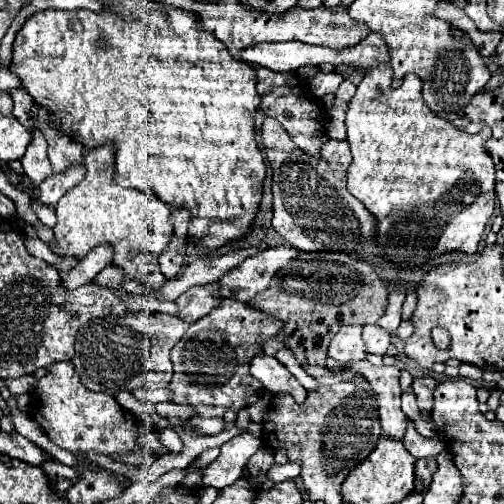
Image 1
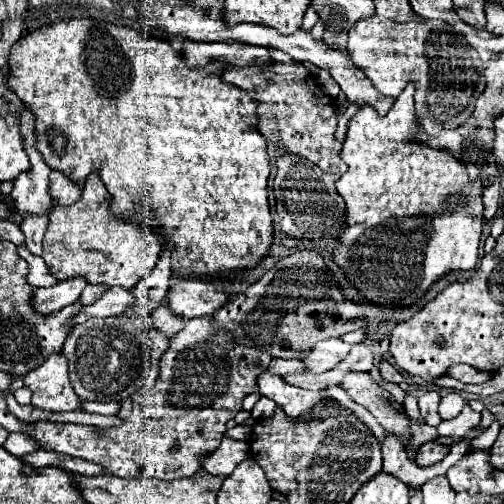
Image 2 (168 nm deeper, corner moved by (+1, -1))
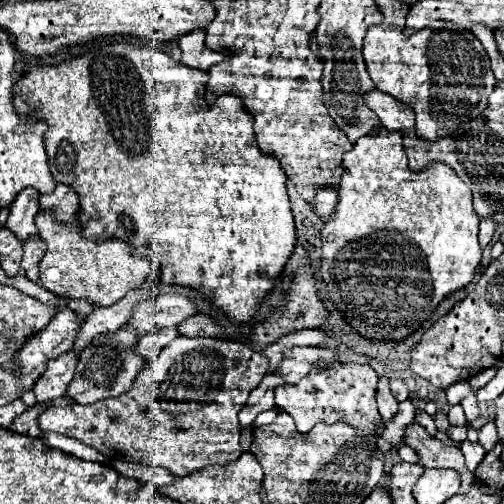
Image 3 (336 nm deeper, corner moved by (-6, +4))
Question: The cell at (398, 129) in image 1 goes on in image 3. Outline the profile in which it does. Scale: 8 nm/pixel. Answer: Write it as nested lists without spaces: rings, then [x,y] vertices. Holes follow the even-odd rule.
[[[380,126],[380,130],[376,134],[366,134],[362,138],[358,138],[358,142],[354,144],[354,148],[350,152],[344,154],[344,168],[346,172],[342,174],[338,192],[340,192],[340,202],[338,202],[338,210],[336,214],[332,214],[332,218],[328,218],[324,222],[324,230],[322,230],[322,264],[320,264],[320,272],[324,276],[326,288],[324,288],[324,296],[326,300],[332,300],[336,304],[336,308],[350,320],[352,328],[356,332],[360,332],[362,336],[370,338],[370,340],[402,340],[408,334],[412,334],[424,320],[430,318],[430,314],[434,312],[434,308],[438,306],[438,302],[458,290],[464,288],[468,282],[472,282],[474,272],[480,264],[482,258],[482,248],[478,242],[478,214],[472,208],[472,190],[468,188],[468,184],[444,162],[430,162],[424,170],[410,170],[408,166],[408,158],[406,158],[406,150],[402,146],[402,132],[390,132],[384,126]]]

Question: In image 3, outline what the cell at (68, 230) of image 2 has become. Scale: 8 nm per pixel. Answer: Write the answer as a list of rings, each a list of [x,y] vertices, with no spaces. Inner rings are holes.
[[[42,210],[36,218],[36,228],[38,228],[38,234],[48,244],[48,250],[46,250],[46,254],[40,262],[40,282],[46,290],[50,290],[58,296],[90,298],[94,304],[112,306],[114,302],[124,298],[132,288],[140,286],[140,282],[144,282],[146,278],[156,274],[156,268],[152,266],[152,260],[144,254],[136,256],[134,248],[128,246],[128,242],[124,242],[120,238],[108,238],[108,240],[100,240],[100,242],[84,238],[84,230],[82,230],[82,224],[80,224],[78,218],[74,218],[72,222],[60,222],[52,210]]]

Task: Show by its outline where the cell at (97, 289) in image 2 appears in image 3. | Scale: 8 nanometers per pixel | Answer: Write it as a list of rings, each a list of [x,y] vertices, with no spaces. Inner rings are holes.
[[[86,298],[70,300],[70,302],[68,302],[68,306],[70,306],[74,312],[78,312],[78,316],[88,316],[88,314],[94,310],[94,304],[92,304],[92,302],[88,302]]]

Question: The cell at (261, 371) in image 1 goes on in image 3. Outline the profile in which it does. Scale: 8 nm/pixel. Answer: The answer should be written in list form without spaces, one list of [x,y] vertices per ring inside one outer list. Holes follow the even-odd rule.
[[[336,364],[330,372],[312,372],[298,384],[284,384],[274,390],[276,406],[288,412],[298,432],[310,432],[316,422],[334,424],[344,420],[354,428],[374,432],[374,422],[380,420],[376,406],[376,382],[378,374],[370,364]]]

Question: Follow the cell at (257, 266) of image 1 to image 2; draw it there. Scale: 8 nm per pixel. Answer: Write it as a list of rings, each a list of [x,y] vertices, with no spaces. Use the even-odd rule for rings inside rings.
[[[181,279],[173,283],[167,291],[167,305],[175,315],[181,315],[181,319],[195,319],[203,315],[211,315],[217,311],[217,307],[223,307],[227,301],[227,293],[217,291],[219,281],[213,279]]]

